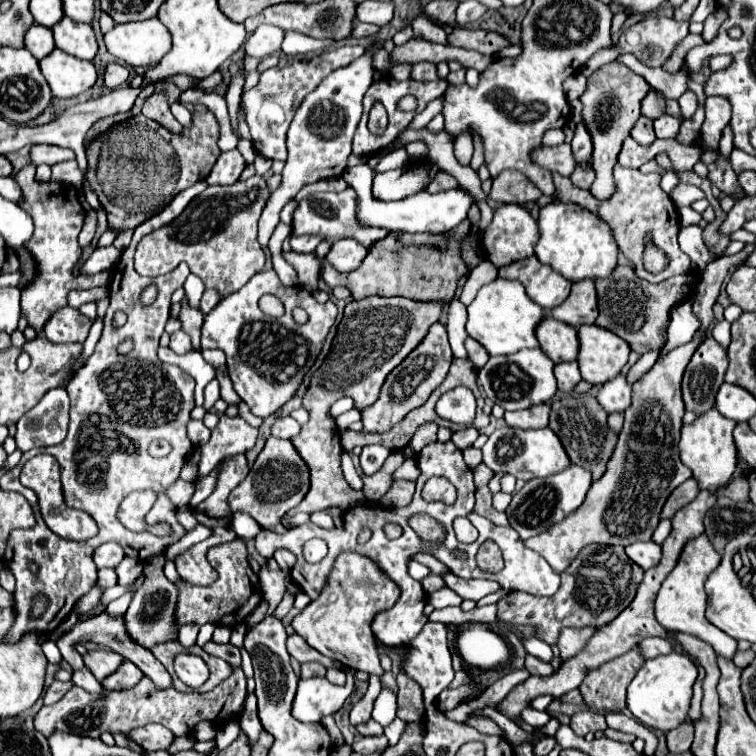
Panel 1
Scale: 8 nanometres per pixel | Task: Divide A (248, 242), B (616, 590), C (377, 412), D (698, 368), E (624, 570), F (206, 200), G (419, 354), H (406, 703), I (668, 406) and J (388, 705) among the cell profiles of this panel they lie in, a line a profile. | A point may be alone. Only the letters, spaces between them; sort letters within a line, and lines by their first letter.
A F
B E
C G
D
H
I
J

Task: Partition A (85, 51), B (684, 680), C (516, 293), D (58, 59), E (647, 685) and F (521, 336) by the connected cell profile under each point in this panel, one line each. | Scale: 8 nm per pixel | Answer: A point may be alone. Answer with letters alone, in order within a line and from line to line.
A
B E
C F
D

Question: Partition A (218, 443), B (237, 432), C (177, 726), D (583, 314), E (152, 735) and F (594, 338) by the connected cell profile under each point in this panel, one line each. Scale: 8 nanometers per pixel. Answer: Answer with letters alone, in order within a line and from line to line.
A B
C
D
E
F

